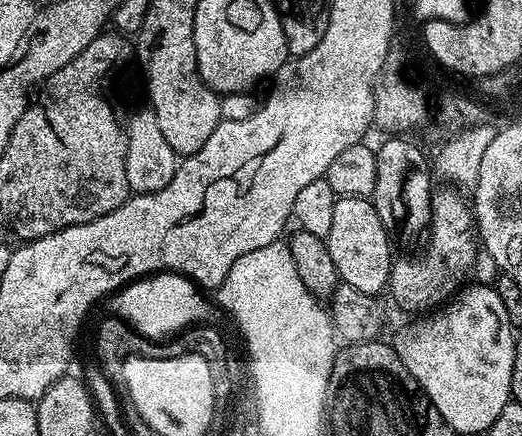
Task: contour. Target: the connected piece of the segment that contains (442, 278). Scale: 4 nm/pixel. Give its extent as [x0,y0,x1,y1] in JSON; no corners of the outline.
[388,185,480,313]

